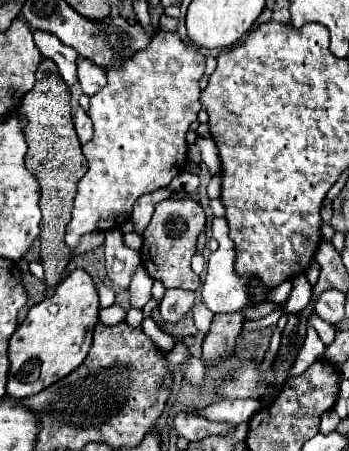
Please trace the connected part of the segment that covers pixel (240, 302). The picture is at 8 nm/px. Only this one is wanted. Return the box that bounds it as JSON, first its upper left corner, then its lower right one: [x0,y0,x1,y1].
[201,218,249,314]

